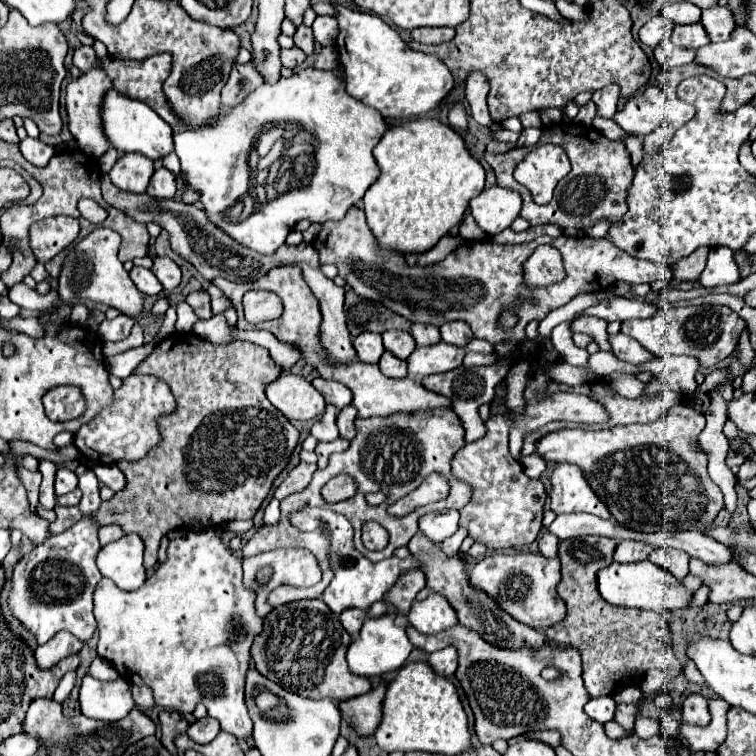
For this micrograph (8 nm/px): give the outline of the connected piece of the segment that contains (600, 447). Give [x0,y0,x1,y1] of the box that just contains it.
[538,404,722,530]

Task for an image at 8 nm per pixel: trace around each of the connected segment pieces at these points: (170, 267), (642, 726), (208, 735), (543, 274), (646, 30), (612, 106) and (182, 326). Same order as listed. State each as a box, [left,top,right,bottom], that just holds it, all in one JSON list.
[[152,256,182,290],[634,716,658,738],[188,716,220,744],[524,246,562,286],[640,16,674,48],[592,86,620,118],[176,302,194,332]]

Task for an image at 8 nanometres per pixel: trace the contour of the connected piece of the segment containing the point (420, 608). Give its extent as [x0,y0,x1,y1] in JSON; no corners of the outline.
[408,594,458,634]

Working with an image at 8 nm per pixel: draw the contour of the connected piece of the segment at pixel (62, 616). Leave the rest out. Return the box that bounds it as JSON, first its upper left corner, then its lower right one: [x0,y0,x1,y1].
[8,470,102,644]

